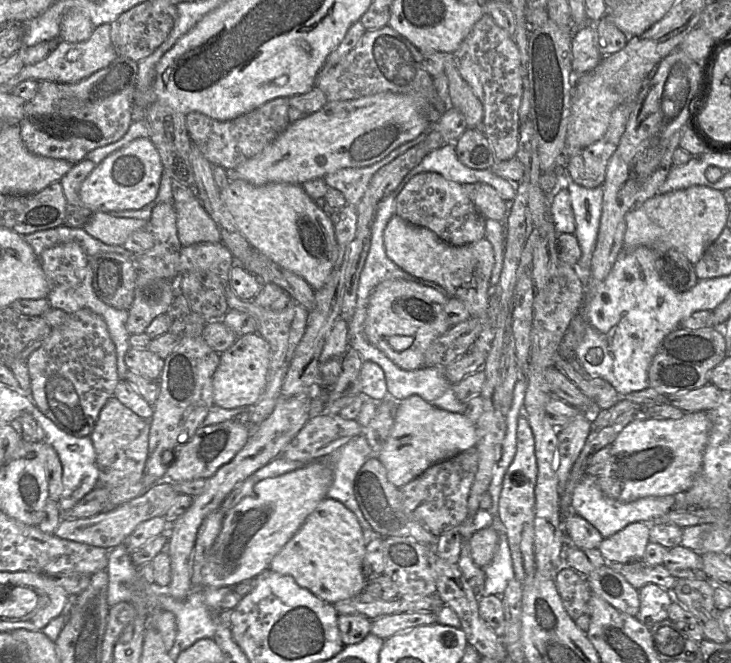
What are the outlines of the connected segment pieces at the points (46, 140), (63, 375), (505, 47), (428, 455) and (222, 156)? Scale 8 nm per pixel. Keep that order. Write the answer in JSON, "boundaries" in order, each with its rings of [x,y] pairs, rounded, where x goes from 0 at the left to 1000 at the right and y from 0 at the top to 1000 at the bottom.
{"boundaries":[[[[160,84],[146,101],[104,125],[55,122],[48,146],[34,157],[33,176],[26,186],[34,222],[48,234],[86,240],[104,247],[116,240],[126,226],[160,214],[172,202],[181,186],[187,113],[189,94]]],[[[123,466],[94,474],[82,492],[74,493],[64,513],[37,543],[42,590],[40,597],[52,617],[78,644],[101,659],[123,658],[146,603],[155,599],[163,576],[157,520],[142,481]]],[[[666,18],[651,33],[620,84],[628,112],[661,158],[659,186],[679,243],[706,237],[715,130],[713,84],[703,56],[684,42]]],[[[570,596],[544,605],[529,665],[517,685],[531,724],[547,736],[588,703],[621,689],[651,671],[651,640],[632,623],[614,621]]],[[[395,146],[376,148],[358,160],[312,183],[298,183],[272,169],[254,173],[254,190],[263,216],[289,249],[316,256],[356,232],[395,190]]]]}

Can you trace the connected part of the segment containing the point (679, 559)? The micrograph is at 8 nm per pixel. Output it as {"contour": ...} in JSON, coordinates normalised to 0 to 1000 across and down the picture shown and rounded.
{"contour":[[[933,822],[915,828],[907,854],[926,873],[969,875],[959,834]]]}

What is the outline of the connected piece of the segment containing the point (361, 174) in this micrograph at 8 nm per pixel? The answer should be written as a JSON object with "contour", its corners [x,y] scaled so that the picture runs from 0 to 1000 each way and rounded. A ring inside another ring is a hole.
{"contour":[[[561,211],[535,228],[520,243],[494,253],[468,253],[466,259],[443,265],[443,273],[450,282],[464,287],[472,297],[475,309],[488,311],[497,299],[509,265],[524,250],[532,247],[540,238],[539,235],[551,228],[551,223],[562,216]]]}

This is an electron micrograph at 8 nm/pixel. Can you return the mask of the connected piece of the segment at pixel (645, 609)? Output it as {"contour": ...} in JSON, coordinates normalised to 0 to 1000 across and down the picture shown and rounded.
{"contour":[[[885,881],[874,888],[876,917],[871,932],[885,944],[907,937],[915,929],[915,916],[923,905],[917,890],[897,881]]]}

